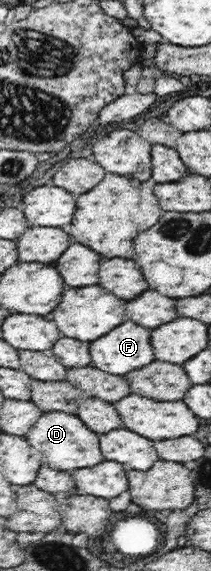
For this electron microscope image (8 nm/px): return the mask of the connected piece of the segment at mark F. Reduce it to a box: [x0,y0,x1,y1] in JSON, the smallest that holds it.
[90,322,154,376]

